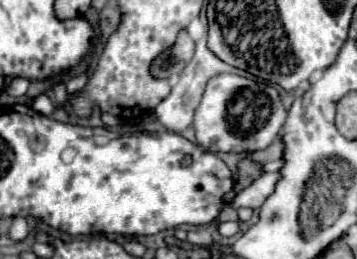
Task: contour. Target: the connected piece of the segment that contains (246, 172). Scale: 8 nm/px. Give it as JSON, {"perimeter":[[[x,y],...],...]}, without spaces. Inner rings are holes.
{"perimeter":[[[241,159],[241,161],[237,163],[237,181],[235,181],[235,187],[233,187],[233,191],[229,191],[229,193],[223,197],[223,201],[225,201],[225,203],[231,201],[237,191],[249,187],[251,181],[255,181],[259,175],[261,175],[261,169],[259,169],[257,163],[249,161],[249,159]]]}

